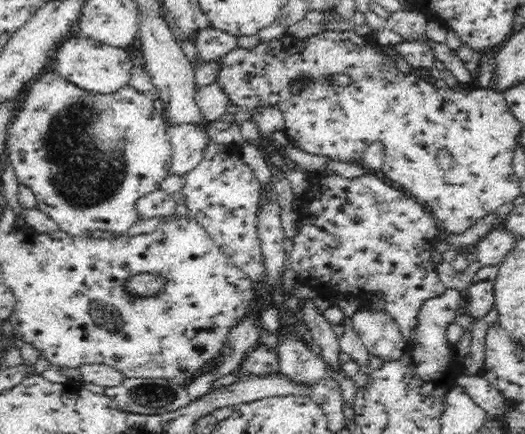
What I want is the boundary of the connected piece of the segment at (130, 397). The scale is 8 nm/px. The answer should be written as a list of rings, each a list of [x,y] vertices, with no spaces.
[[[129,377],[124,378],[124,381],[116,387],[107,387],[100,391],[111,397],[122,411],[140,415],[167,414],[191,402],[185,384],[172,379],[136,379]]]

